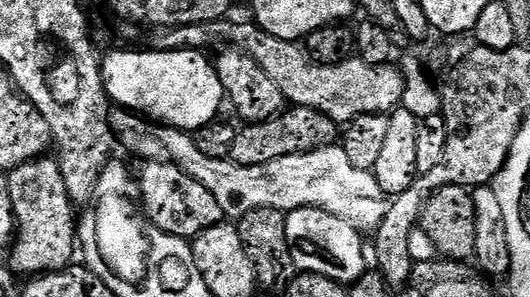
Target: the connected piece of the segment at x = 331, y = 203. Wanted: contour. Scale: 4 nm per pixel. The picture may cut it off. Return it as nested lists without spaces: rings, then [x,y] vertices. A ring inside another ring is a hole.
[[[116,109],[111,112],[110,122],[113,136],[128,151],[141,155],[144,161],[163,161],[174,163],[181,167],[185,173],[194,177],[214,197],[218,197],[218,205],[222,205],[222,213],[232,221],[238,221],[246,213],[254,209],[278,209],[282,212],[297,211],[303,207],[320,207],[326,213],[334,213],[334,217],[342,217],[350,225],[354,225],[361,233],[375,232],[379,227],[382,217],[386,217],[389,200],[384,190],[378,185],[375,174],[363,171],[350,165],[350,157],[346,157],[343,146],[325,145],[317,147],[314,151],[300,151],[297,155],[276,155],[269,163],[252,163],[247,167],[244,163],[232,163],[231,158],[215,159],[206,157],[202,149],[198,149],[195,138],[187,131],[180,131],[177,127],[165,127],[141,117],[127,109]]]

